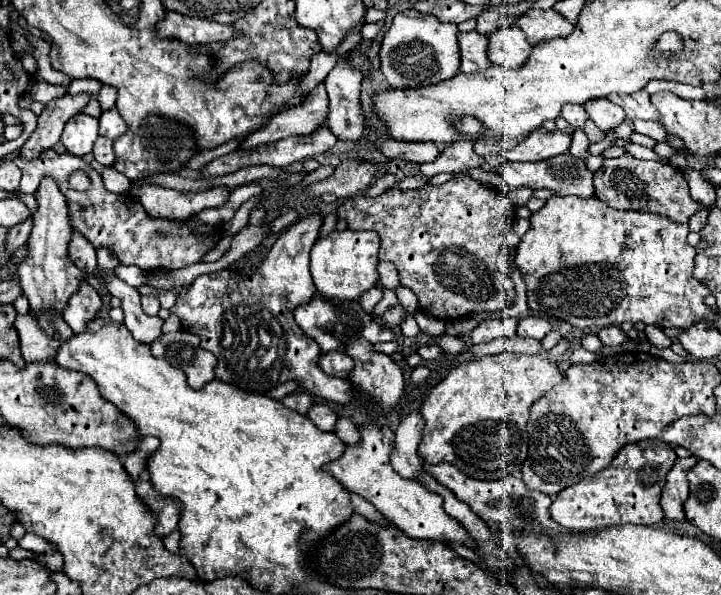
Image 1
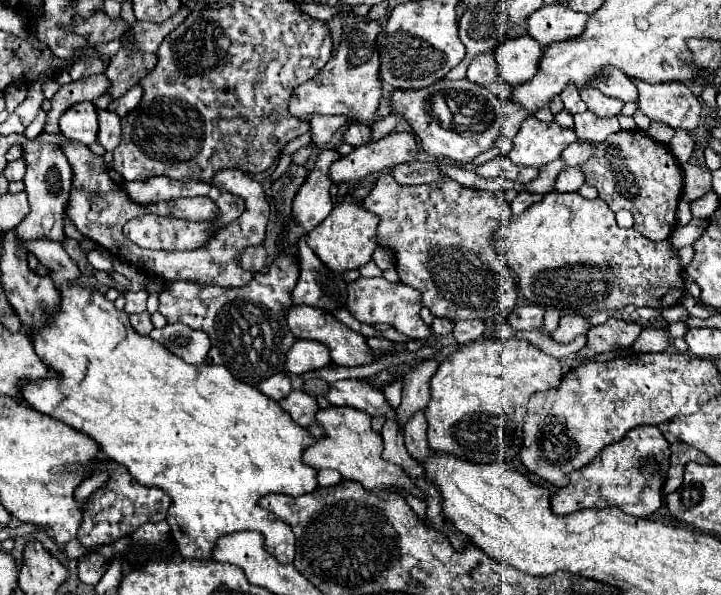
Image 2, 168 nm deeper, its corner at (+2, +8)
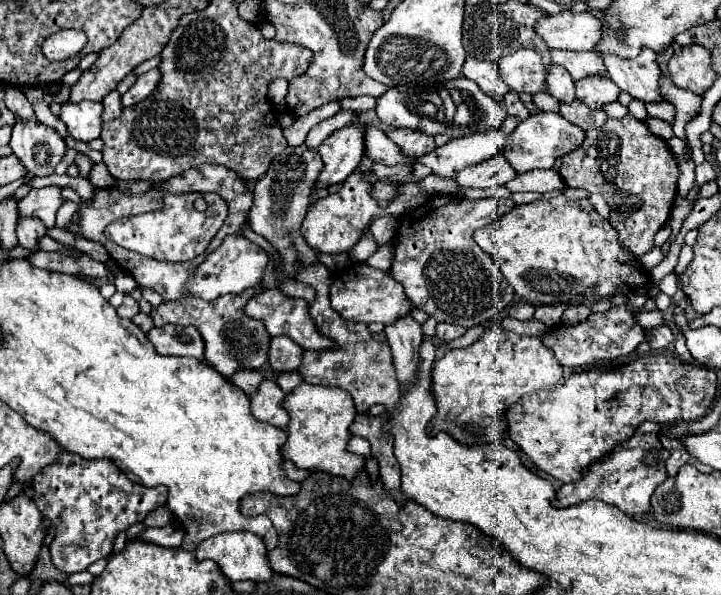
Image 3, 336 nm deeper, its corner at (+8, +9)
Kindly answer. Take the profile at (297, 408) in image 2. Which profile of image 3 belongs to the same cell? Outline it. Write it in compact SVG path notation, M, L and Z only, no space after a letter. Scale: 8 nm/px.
M271 380L263 382L263 386L259 386L259 394L251 396L251 408L255 418L275 424L279 428L287 428L289 424L289 414L283 406L285 402L285 392Z

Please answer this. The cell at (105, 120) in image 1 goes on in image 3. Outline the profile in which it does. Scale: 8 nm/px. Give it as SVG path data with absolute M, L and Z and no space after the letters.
M149 70L149 72L141 74L141 76L135 80L135 84L121 96L123 108L141 102L147 94L151 94L151 90L155 90L157 82L159 82L159 70Z

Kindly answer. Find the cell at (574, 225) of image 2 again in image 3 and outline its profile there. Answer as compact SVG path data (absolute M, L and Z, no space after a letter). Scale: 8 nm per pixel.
M555 196L551 200L537 200L531 204L515 206L509 214L503 214L485 228L473 234L475 242L493 256L501 268L505 280L513 290L531 304L565 304L577 306L589 298L611 298L617 288L631 292L649 290L651 280L643 264L619 242L619 234L609 220L603 220L595 206L585 200L569 200L567 196Z

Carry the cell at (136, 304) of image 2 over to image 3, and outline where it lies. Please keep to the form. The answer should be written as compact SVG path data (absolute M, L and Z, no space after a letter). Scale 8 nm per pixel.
M127 294L125 300L123 300L123 304L117 308L117 314L123 316L123 318L133 318L137 312L139 312L139 304L133 300L131 294Z

